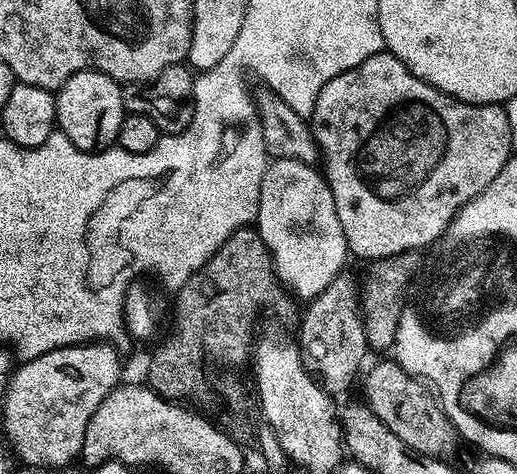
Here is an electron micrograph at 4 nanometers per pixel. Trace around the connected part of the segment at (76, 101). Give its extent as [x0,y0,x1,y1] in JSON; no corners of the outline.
[56,72,127,152]

